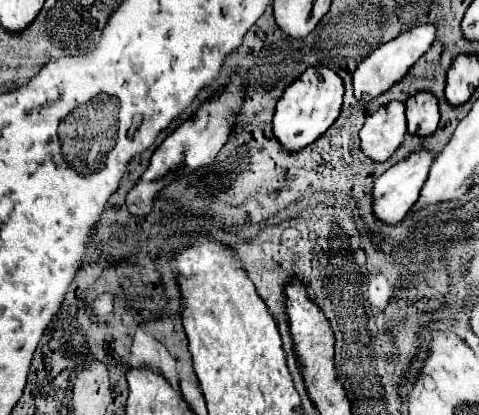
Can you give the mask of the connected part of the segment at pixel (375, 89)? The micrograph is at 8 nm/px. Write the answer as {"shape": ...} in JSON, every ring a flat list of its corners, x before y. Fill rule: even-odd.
{"shape":[[432,23,410,29,408,33,380,45,378,49,374,49,352,73,352,85,354,85,354,97,362,103,368,103,370,99,386,93,394,83,402,81,402,77,408,73,408,69,428,51,428,47,432,45,436,37,436,27]]}

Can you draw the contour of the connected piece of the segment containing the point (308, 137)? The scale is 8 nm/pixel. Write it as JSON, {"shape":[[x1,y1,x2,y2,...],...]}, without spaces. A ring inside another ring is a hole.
{"shape":[[308,67,298,77,298,81,286,87,282,99,276,105,276,113,272,119,272,131,278,143,282,145,282,149,288,153,302,151,302,147,308,147,318,137,322,137,326,129,340,115,342,95,344,95,344,83,334,71,330,71,328,67]]}

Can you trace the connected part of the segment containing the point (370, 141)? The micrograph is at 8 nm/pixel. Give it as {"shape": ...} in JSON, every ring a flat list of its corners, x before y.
{"shape":[[392,101,372,113,360,131,360,149,376,163,390,159,406,135,404,103]]}

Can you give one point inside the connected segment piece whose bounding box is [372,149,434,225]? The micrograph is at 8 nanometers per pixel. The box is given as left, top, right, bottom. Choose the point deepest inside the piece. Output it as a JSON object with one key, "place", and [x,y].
{"place":[393,194]}

